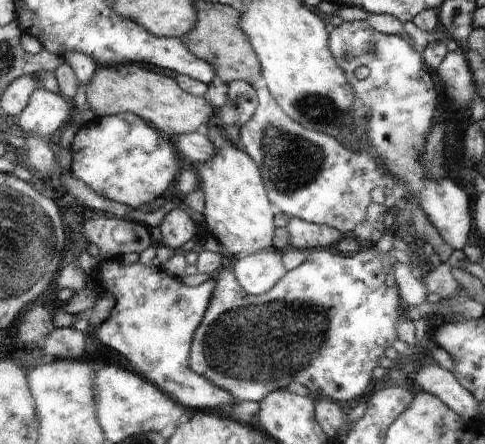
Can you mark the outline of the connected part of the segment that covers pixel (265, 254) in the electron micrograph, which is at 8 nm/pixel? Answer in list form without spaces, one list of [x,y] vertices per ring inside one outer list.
[[[274,248],[242,255],[234,265],[236,281],[242,289],[255,296],[270,291],[287,272],[282,256]]]

